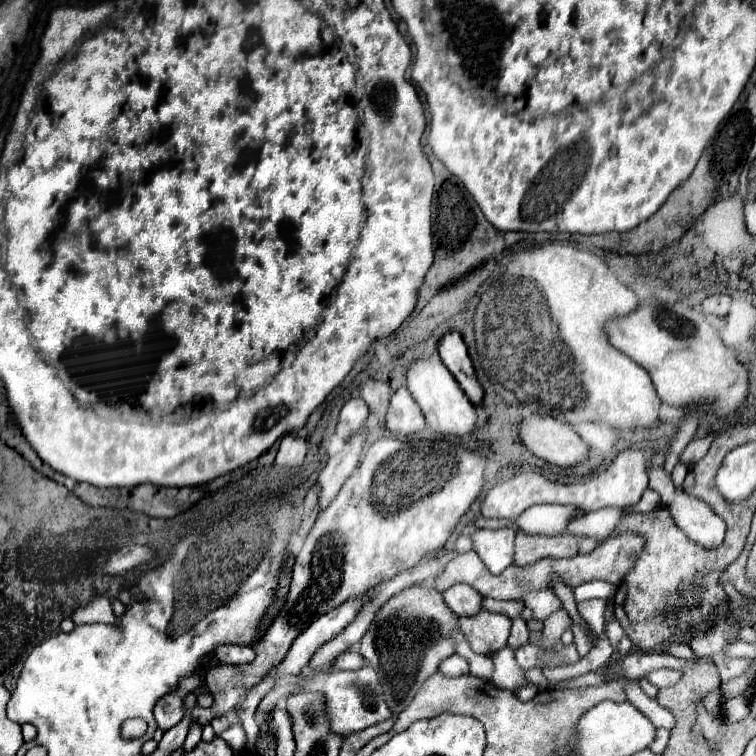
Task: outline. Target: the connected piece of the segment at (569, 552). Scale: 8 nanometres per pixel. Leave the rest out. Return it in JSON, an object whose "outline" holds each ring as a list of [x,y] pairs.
{"outline":[[[523,530],[515,538],[515,560],[525,568],[541,558],[571,558],[577,554],[577,536],[529,536]]]}

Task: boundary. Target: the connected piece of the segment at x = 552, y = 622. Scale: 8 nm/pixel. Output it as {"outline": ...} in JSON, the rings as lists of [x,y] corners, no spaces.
{"outline":[[[563,608],[544,621],[543,643],[547,651],[553,651],[552,641],[560,640],[561,634],[563,634],[564,630],[566,628],[568,629],[571,624],[572,620]]]}

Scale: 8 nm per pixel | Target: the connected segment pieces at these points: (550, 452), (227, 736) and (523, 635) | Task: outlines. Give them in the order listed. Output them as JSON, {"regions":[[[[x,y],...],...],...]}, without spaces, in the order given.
{"regions":[[[[537,412],[521,418],[517,436],[531,454],[561,468],[575,466],[589,454],[589,448],[571,426]]],[[[233,722],[223,734],[219,734],[235,752],[241,752],[247,744],[247,736],[245,736],[245,730],[243,730],[243,724],[241,722]]],[[[517,618],[517,620],[513,620],[513,628],[511,628],[511,636],[509,636],[507,646],[511,650],[517,650],[525,644],[527,644],[527,624],[523,618]]]]}

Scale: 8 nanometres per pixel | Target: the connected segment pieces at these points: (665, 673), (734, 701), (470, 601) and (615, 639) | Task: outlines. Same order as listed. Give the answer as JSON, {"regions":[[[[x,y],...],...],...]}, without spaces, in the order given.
{"regions":[[[[657,668],[657,670],[651,670],[643,676],[645,680],[649,680],[651,684],[655,684],[657,688],[663,688],[663,686],[673,686],[681,674],[677,670],[669,670],[669,668]]],[[[743,696],[731,698],[725,702],[725,720],[727,722],[737,722],[749,714],[749,704],[745,704]]],[[[457,584],[451,586],[445,594],[443,594],[445,604],[457,614],[457,616],[465,616],[465,614],[473,614],[481,608],[481,596],[477,592],[473,592],[471,586],[465,584]]],[[[609,620],[609,624],[607,624],[607,636],[609,636],[609,642],[611,642],[611,646],[617,646],[619,642],[621,642],[621,638],[625,636],[625,632],[623,632],[623,628],[621,628],[621,624],[617,622],[617,620]]]]}

